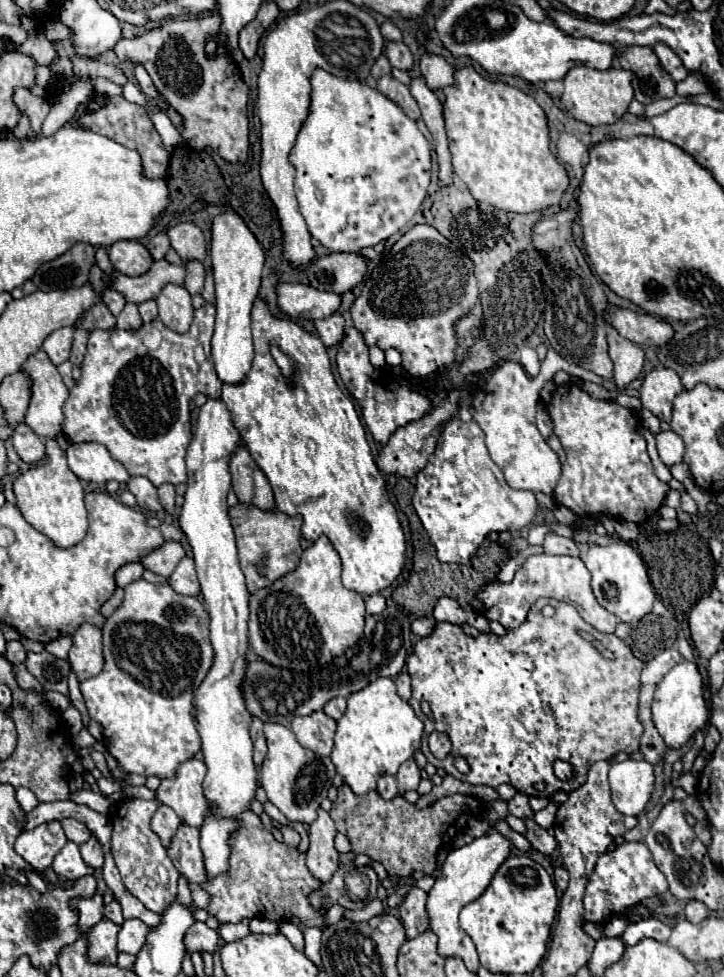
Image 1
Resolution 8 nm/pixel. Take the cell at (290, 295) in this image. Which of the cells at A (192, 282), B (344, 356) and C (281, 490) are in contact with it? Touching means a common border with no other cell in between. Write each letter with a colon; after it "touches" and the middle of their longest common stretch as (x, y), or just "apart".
A: apart
B: apart
C: touches (290, 319)

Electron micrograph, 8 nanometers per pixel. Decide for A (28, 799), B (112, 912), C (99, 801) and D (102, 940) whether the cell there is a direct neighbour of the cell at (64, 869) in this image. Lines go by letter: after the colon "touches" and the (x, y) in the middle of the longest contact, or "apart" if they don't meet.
A: apart
B: apart
C: apart
D: apart

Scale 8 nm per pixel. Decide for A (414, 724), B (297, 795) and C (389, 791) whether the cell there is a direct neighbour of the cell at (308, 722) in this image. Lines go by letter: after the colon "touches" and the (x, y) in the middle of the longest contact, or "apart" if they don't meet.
A: touches (333, 738)
B: touches (304, 746)
C: apart

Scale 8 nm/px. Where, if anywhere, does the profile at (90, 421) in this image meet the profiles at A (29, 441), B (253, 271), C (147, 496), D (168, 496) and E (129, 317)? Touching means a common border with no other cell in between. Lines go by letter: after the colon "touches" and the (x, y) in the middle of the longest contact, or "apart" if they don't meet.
A: apart
B: touches (210, 347)
C: touches (146, 478)
D: touches (167, 482)
E: touches (128, 330)

